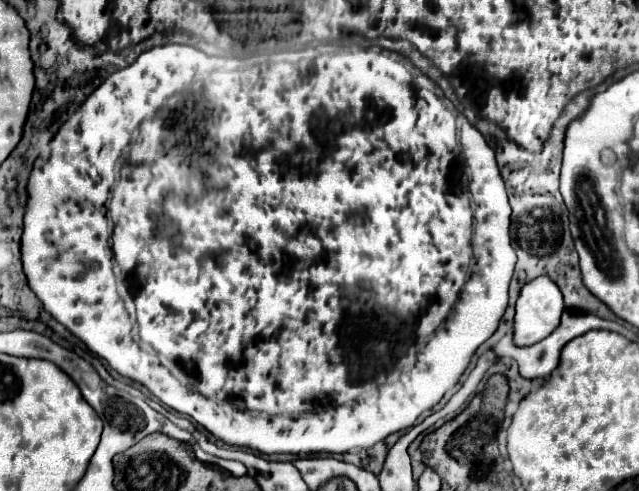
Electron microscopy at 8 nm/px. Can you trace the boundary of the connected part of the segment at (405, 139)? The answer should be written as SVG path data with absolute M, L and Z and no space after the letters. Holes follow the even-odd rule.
M201 28L201 36L199 36L199 34L191 34L191 32L185 32L185 30L173 30L173 32L163 32L163 33L169 33L169 39L173 39L173 42L171 42L171 44L163 44L163 45L160 45L160 46L153 46L153 48L151 48L151 50L147 50L147 52L143 52L143 54L141 54L141 56L139 56L139 58L137 58L137 60L135 60L135 62L133 62L133 64L129 64L129 66L127 66L127 68L121 68L121 70L117 70L117 72L113 72L113 74L111 74L111 76L109 76L109 78L107 78L107 80L105 80L105 82L103 82L103 84L101 84L101 86L99 86L99 88L97 88L97 90L93 90L93 92L91 92L91 94L89 94L89 96L87 96L87 98L85 98L85 102L83 102L83 104L81 104L81 106L79 106L79 108L77 108L77 110L75 110L75 112L73 112L73 114L71 114L71 116L69 116L69 118L67 118L67 122L63 122L63 124L61 124L61 126L59 126L59 130L57 130L57 134L55 134L55 138L53 138L53 140L51 140L51 142L49 142L49 144L47 144L47 150L43 150L43 154L41 154L41 156L39 156L39 158L37 158L37 160L35 160L35 164L33 164L33 170L31 170L31 174L29 174L29 180L27 180L27 208L25 208L25 218L23 218L23 236L21 236L21 260L23 260L23 270L25 270L25 276L27 276L27 282L29 282L29 288L33 288L33 292L35 292L35 296L37 296L37 298L39 298L39 300L41 300L41 304L43 304L43 308L45 308L45 310L47 310L47 312L49 312L49 314L51 314L51 316L53 316L53 318L55 318L55 320L57 320L57 322L59 322L59 324L63 324L63 326L65 326L65 328L67 328L67 330L69 330L69 332L71 332L71 334L73 334L73 336L77 336L77 338L79 338L79 340L83 340L83 342L85 342L85 344L87 344L87 348L89 348L89 350L91 350L91 352L95 352L95 354L99 354L99 356L101 356L101 358L103 358L103 360L107 360L107 362L109 362L109 366L111 366L111 368L113 368L113 370L115 370L115 372L119 372L119 374L121 374L121 376L125 376L125 378L131 378L131 380L135 380L135 382L139 382L139 384L143 384L143 386L145 386L145 388L147 388L147 390L149 390L149 392L151 392L151 394L153 394L153 396L157 396L157 398L159 398L159 400L161 400L161 402L163 402L163 404L165 404L165 406L167 406L167 408L173 408L173 410L177 410L177 412L181 412L181 414L185 414L185 416L189 416L189 418L191 418L191 420L195 420L195 422L199 422L199 424L201 424L201 426L205 426L205 428L207 428L207 430L209 430L209 432L211 432L211 434L213 434L213 436L217 436L217 438L221 438L221 440L223 440L223 442L225 442L225 444L231 444L231 446L243 446L243 448L251 448L251 450L253 450L253 448L255 448L255 450L259 450L259 452L263 452L263 454L279 454L279 452L285 452L285 454L303 454L303 455L304 455L304 454L305 454L305 455L310 455L310 454L317 454L317 452L337 452L337 454L343 454L343 452L349 452L349 450L353 450L353 448L371 448L371 446L373 446L373 444L377 444L377 442L381 442L381 440L385 440L385 438L387 438L387 436L389 436L389 434L393 434L393 432L399 432L399 430L405 430L405 428L411 428L411 426L413 426L413 424L415 424L415 422L417 422L417 418L419 418L419 416L421 416L421 414L423 414L423 412L427 412L427 410L431 410L431 408L433 408L433 406L435 406L435 404L437 404L437 402L439 402L439 400L441 400L441 398L443 398L443 396L445 396L445 392L447 392L447 390L451 390L451 388L453 388L453 386L455 386L455 384L457 384L457 382L459 382L459 378L461 378L461 374L463 374L463 372L465 372L465 370L467 370L467 366L469 366L469 362L471 362L471 356L473 356L473 354L475 354L475 350L477 350L477 348L479 348L479 346L481 346L481 344L483 344L483 342L485 342L485 340L487 340L487 338L491 338L491 336L493 336L493 332L495 332L495 330L497 330L497 326L499 326L499 320L501 320L501 318L503 318L503 314L505 314L505 308L507 308L507 300L509 300L509 294L507 294L507 292L509 292L509 282L511 282L511 276L513 276L513 268L515 268L515 250L513 250L513 246L511 246L511 236L509 236L509 224L511 224L511 220L509 220L509 218L511 218L511 206L509 206L509 198L507 198L507 192L505 192L505 184L503 184L503 178L501 178L501 174L499 174L499 168L497 168L497 162L495 162L495 158L493 158L493 148L491 148L491 146L487 146L487 142L485 142L485 138L483 138L483 134L481 134L481 132L479 132L479 130L477 130L477 128L475 128L475 126L471 126L471 124L469 124L469 122L467 122L467 118L465 118L465 116L463 116L463 114L461 114L461 112L457 112L457 110L455 110L455 108L453 108L453 104L451 104L451 102L449 102L449 100L447 100L447 98L445 98L445 96L444 96L444 94L443 94L443 91L442 91L442 90L441 90L441 89L440 89L440 88L439 88L439 87L438 87L438 86L437 86L437 84L436 84L436 83L435 83L435 82L433 82L433 81L432 81L432 80L431 80L431 79L430 79L430 78L429 78L429 77L428 77L428 76L426 76L426 75L425 75L425 74L423 74L423 73L422 73L422 72L421 72L421 71L420 71L420 70L419 70L419 69L418 69L418 68L417 68L417 67L415 67L415 66L414 66L414 65L413 65L413 64L412 64L412 63L411 63L411 61L410 61L410 60L409 60L409 59L407 59L407 58L406 58L406 57L405 57L405 56L403 56L403 55L402 55L402 54L400 54L400 53L397 53L397 52L394 52L394 51L393 51L393 52L392 52L392 51L390 51L390 50L386 50L386 49L383 49L383 48L380 48L380 47L373 47L373 46L372 46L372 45L370 45L370 46L367 46L367 45L366 45L366 44L367 44L367 38L365 38L365 36L361 36L361 34L355 34L355 32L345 32L345 34L341 34L341 38L339 38L339 40L329 40L329 42L317 42L317 40L313 40L313 38L311 38L311 36L309 36L309 34L307 34L307 46L293 46L293 48L281 48L281 50L271 50L271 52L257 52L257 54L250 54L250 58L248 58L248 56L243 56L243 54L237 54L237 52L229 52L229 50L223 50L223 48L219 48L219 46L217 46L217 44L211 44L211 42L213 42L213 40L207 40L207 38L203 38L203 28ZM447 110L451 110L451 114L453 114L453 118L455 118L455 124L451 124L451 122L449 122L449 124L447 124ZM121 272L125 272L125 274L129 274L129 276L135 276L135 282L137 282L137 283L135 283L135 284L133 284L133 282L131 282L131 281L129 281L129 279L128 279L128 278L127 278L127 277L125 277L125 276L123 276L123 275L122 275L122 274L121 274ZM365 279L367 279L367 283L369 283L369 284L367 284L367 286L369 286L369 288L371 288L371 292L373 292L373 290L375 290L375 296L377 296L377 300L375 300L375 304L379 304L379 308L375 308L375 304L363 304L363 292L355 292L355 296L349 296L349 304L347 304L347 288L357 288L357 286L359 286L359 284L360 284L360 283L362 283L362 284L363 284L363 285L365 285L365 283L366 283L366 282L365 282ZM455 306L457 306L457 318L447 318L447 320L445 320L445 324L443 324L443 308L455 308ZM427 316L431 316L431 318L433 318L433 316L435 316L435 324L421 324L421 322L429 322L429 320L425 320L425 318L427 318ZM369 384L374 384L374 387L376 387L376 385L377 385L377 388L373 388L373 390L368 390L368 386L369 386Z

